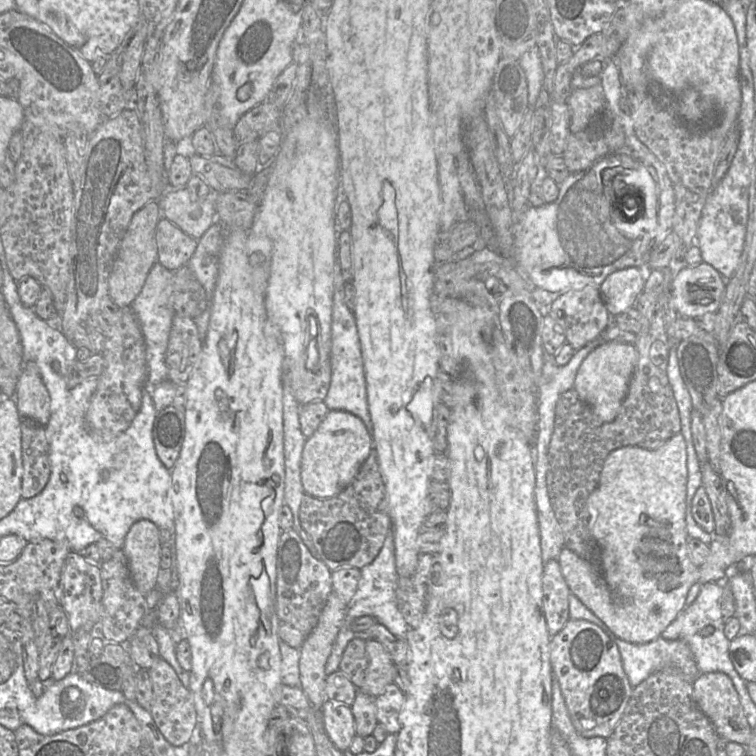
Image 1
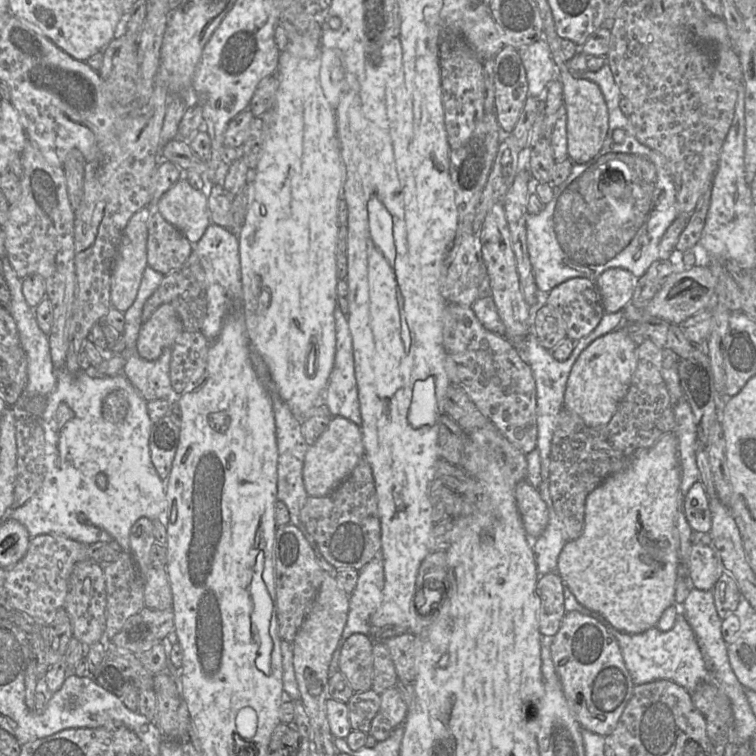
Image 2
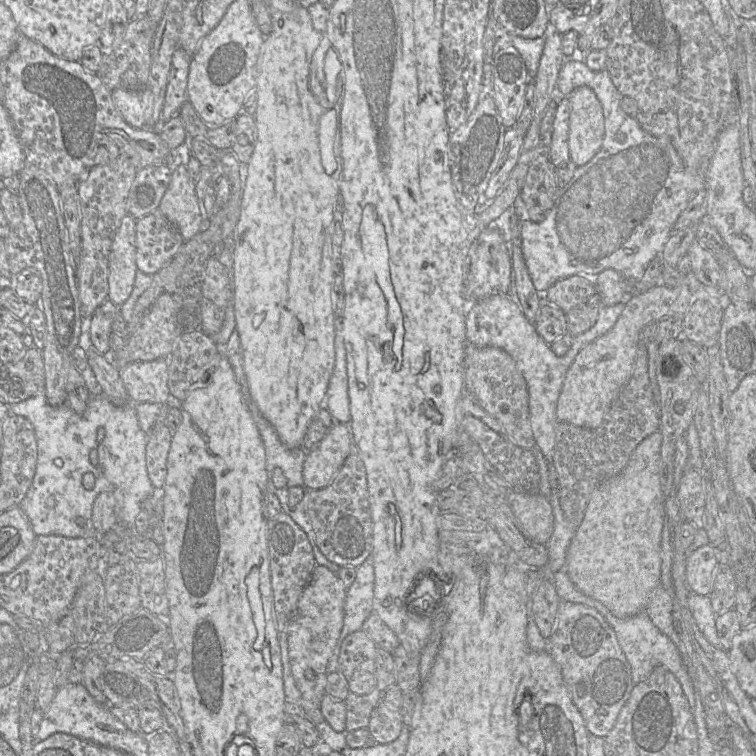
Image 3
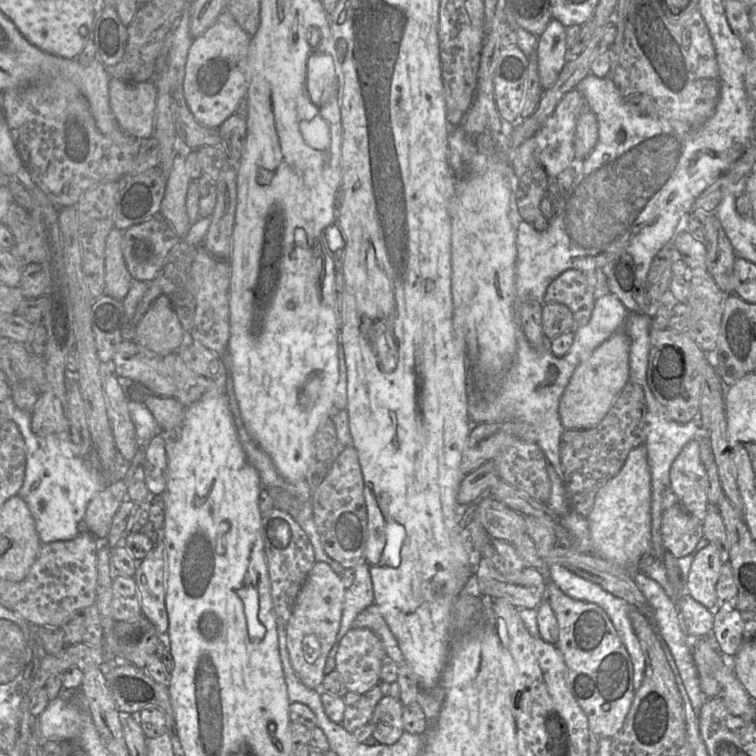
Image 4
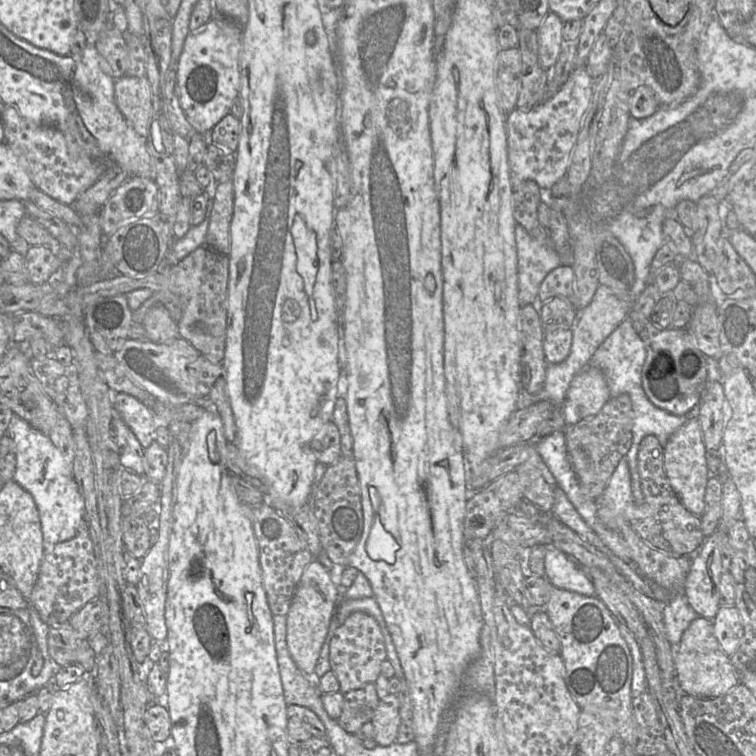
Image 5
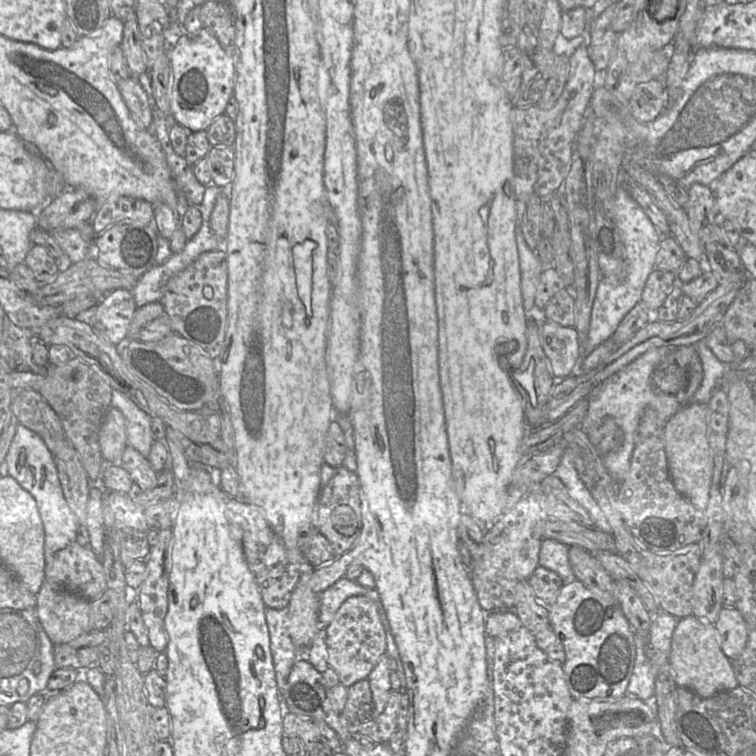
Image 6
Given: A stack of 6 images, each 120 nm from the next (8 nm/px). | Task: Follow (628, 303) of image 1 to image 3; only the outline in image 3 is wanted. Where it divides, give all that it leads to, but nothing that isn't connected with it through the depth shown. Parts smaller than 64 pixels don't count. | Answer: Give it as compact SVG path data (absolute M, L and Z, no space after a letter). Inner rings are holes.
M606 269L599 273L594 280L599 293L601 303L605 306L613 306L618 303L627 303L635 294L629 288L629 282L618 271Z

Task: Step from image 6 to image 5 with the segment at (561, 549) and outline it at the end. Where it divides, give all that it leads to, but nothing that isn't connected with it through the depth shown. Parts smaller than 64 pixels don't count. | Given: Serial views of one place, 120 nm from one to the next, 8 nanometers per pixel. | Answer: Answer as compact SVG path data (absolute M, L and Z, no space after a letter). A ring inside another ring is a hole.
M553 544L546 545L545 577L556 588L583 596L596 596L595 588L583 568Z

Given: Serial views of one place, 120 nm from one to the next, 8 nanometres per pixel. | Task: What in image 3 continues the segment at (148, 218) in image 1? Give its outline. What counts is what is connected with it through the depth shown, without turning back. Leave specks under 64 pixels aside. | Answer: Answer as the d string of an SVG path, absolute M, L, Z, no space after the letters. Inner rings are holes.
M126 215L111 246L108 299L118 307L130 297L136 279L136 222Z

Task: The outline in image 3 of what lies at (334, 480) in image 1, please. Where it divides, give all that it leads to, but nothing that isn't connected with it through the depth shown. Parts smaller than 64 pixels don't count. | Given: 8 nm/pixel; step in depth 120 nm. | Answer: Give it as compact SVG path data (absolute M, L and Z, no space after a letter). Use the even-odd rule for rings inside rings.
M338 422L316 448L307 452L303 477L309 490L319 490L332 483L352 451L353 444L349 425Z

